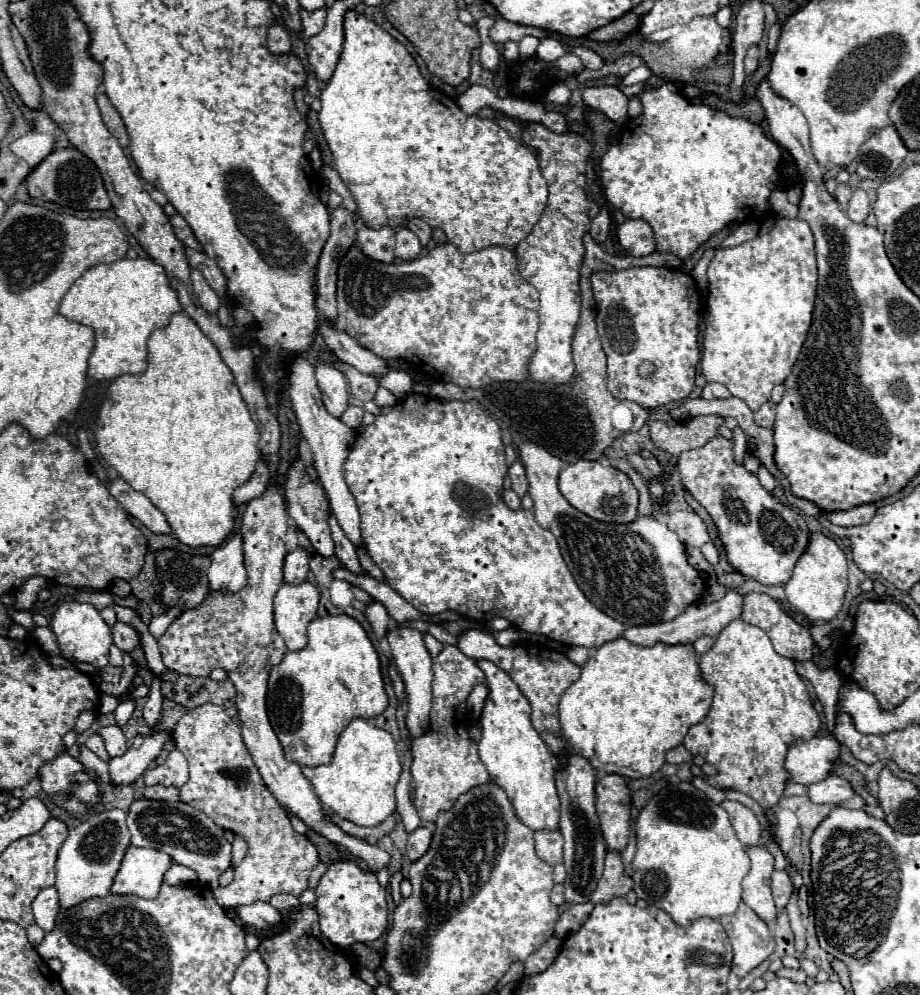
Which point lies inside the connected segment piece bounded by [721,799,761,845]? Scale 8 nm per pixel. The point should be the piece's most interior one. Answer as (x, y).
(744, 822)

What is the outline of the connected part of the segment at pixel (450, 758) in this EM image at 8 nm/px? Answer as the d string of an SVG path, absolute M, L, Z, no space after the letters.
M447 645L435 657L435 661L433 661L433 703L431 703L429 731L414 739L411 745L411 751L413 751L413 763L411 763L413 805L415 805L421 821L435 821L437 813L449 809L459 795L467 793L471 787L475 787L479 783L485 783L489 779L487 769L483 767L483 763L479 758L477 743L473 739L469 739L469 735L467 735L469 713L467 713L465 701L467 701L467 695L471 693L471 689L479 683L485 683L485 675L477 667L477 661L463 655L457 647Z

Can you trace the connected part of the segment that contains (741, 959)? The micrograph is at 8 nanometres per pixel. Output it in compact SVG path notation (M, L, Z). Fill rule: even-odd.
M743 901L733 915L719 919L733 947L733 967L737 977L745 977L775 951L775 939L767 923Z

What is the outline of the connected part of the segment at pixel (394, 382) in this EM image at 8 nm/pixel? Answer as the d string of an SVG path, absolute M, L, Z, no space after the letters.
M389 369L385 375L377 375L375 379L379 381L381 387L385 387L387 391L391 391L397 399L403 399L405 395L411 393L411 383L413 383L413 379L411 379L405 371Z

